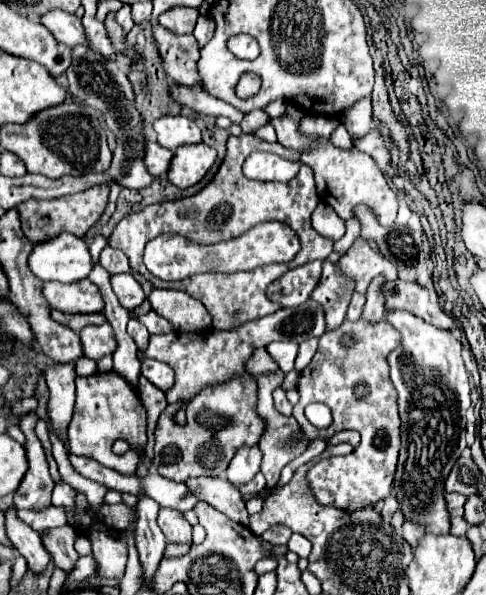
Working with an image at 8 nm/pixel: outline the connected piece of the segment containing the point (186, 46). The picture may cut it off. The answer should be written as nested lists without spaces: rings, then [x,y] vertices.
[[[158,22],[152,26],[154,40],[162,54],[162,64],[166,74],[182,86],[204,86],[202,78],[198,76],[198,58],[200,46],[194,36],[176,36],[164,30]]]

